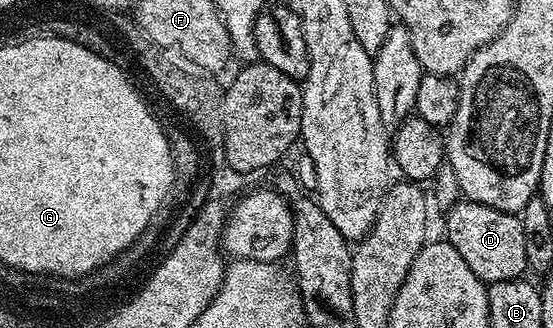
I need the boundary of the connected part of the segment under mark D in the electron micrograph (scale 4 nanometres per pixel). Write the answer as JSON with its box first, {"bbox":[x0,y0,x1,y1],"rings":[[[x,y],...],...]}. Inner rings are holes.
{"bbox":[444,200,527,284],"rings":[[[462,200],[453,205],[444,218],[444,237],[457,249],[459,256],[463,256],[463,260],[467,260],[467,268],[471,268],[471,272],[475,272],[475,276],[479,276],[482,282],[486,284],[502,282],[520,278],[526,273],[527,248],[523,244],[523,224],[518,215],[508,214],[499,208],[491,208],[487,204]]]}

